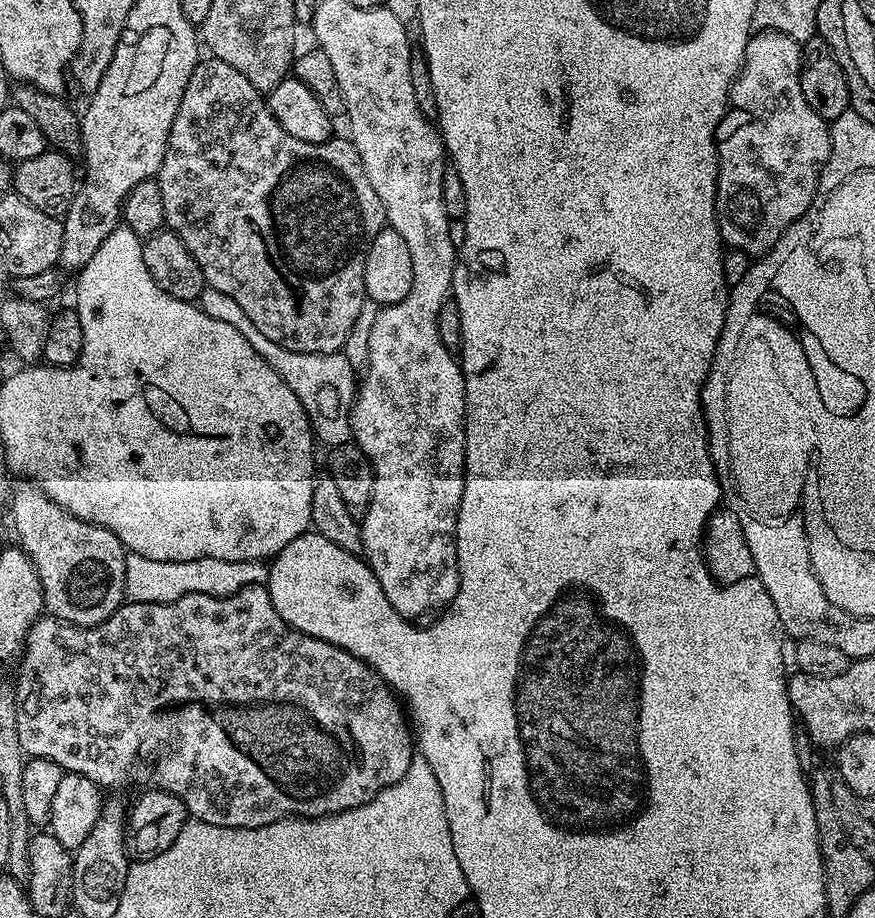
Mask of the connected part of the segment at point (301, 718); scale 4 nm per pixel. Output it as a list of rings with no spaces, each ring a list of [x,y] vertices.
[[[262,584],[248,585],[244,589],[238,589],[236,593],[230,593],[228,596],[211,596],[210,594],[195,592],[165,604],[155,604],[154,602],[135,604],[125,602],[104,623],[95,624],[89,628],[77,628],[75,624],[66,624],[51,614],[42,614],[33,622],[26,634],[22,655],[19,657],[18,663],[20,663],[20,677],[14,680],[14,687],[16,689],[16,717],[18,718],[18,742],[22,746],[25,757],[58,762],[58,766],[63,768],[65,773],[73,772],[79,776],[85,776],[94,783],[99,784],[101,789],[108,790],[108,788],[116,788],[119,784],[126,783],[131,778],[132,771],[135,770],[136,763],[139,762],[141,756],[152,767],[152,780],[156,783],[153,785],[159,791],[169,792],[180,799],[186,806],[191,819],[201,820],[214,826],[222,826],[223,828],[257,828],[258,826],[266,826],[270,822],[278,822],[279,820],[333,816],[336,812],[345,812],[351,808],[357,808],[374,799],[383,788],[394,786],[394,782],[398,782],[406,774],[406,770],[410,770],[414,759],[414,733],[409,721],[406,719],[405,709],[402,707],[396,693],[380,677],[380,673],[374,671],[372,667],[366,662],[362,662],[354,654],[347,652],[346,649],[334,646],[330,642],[322,642],[322,638],[314,638],[310,634],[302,634],[298,630],[291,628],[280,617],[278,610],[274,610],[274,602],[270,602],[270,594],[267,587]]]

